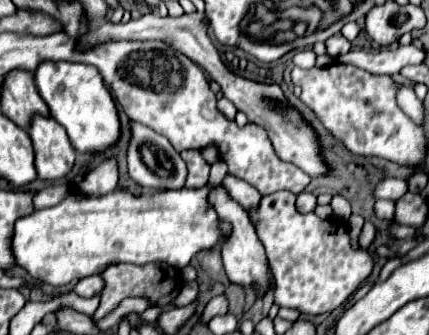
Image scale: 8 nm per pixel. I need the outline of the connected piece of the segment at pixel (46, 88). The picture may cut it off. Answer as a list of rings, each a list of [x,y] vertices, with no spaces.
[[[44,60],[36,68],[36,86],[50,108],[50,116],[60,122],[78,152],[100,152],[110,148],[120,136],[120,122],[114,100],[96,68],[80,62]]]

